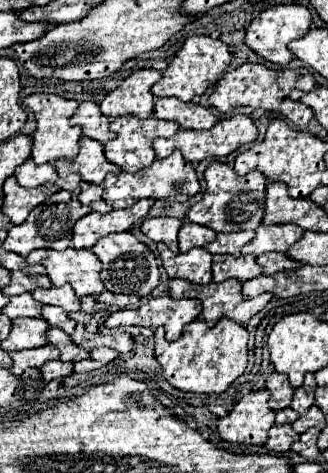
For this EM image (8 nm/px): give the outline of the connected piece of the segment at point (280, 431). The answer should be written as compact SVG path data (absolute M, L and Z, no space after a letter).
M283 424L283 426L273 426L269 430L269 440L265 444L267 452L275 452L275 454L281 454L281 452L287 452L291 448L293 442L297 442L297 434L295 430L291 428L291 424Z

